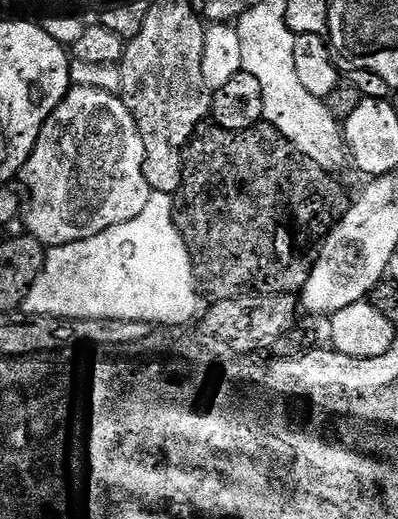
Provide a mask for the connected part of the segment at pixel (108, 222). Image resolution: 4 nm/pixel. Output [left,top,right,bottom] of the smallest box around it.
[22,87,153,247]

